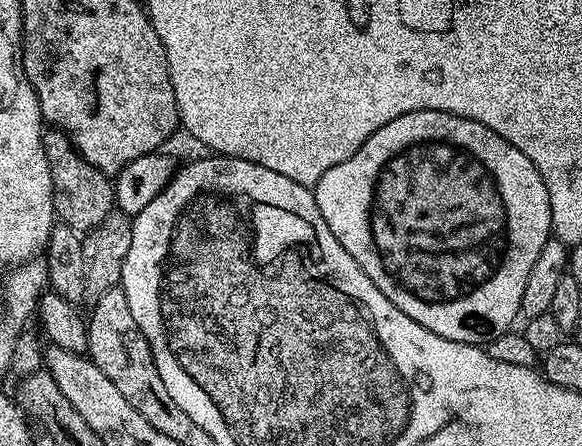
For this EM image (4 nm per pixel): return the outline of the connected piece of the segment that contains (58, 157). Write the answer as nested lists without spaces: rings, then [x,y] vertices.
[[[44,130],[43,148],[49,161],[49,173],[53,185],[51,200],[55,206],[58,222],[69,225],[80,233],[88,233],[100,226],[116,210],[114,182],[93,165],[89,165],[89,161],[83,159],[64,131]]]

